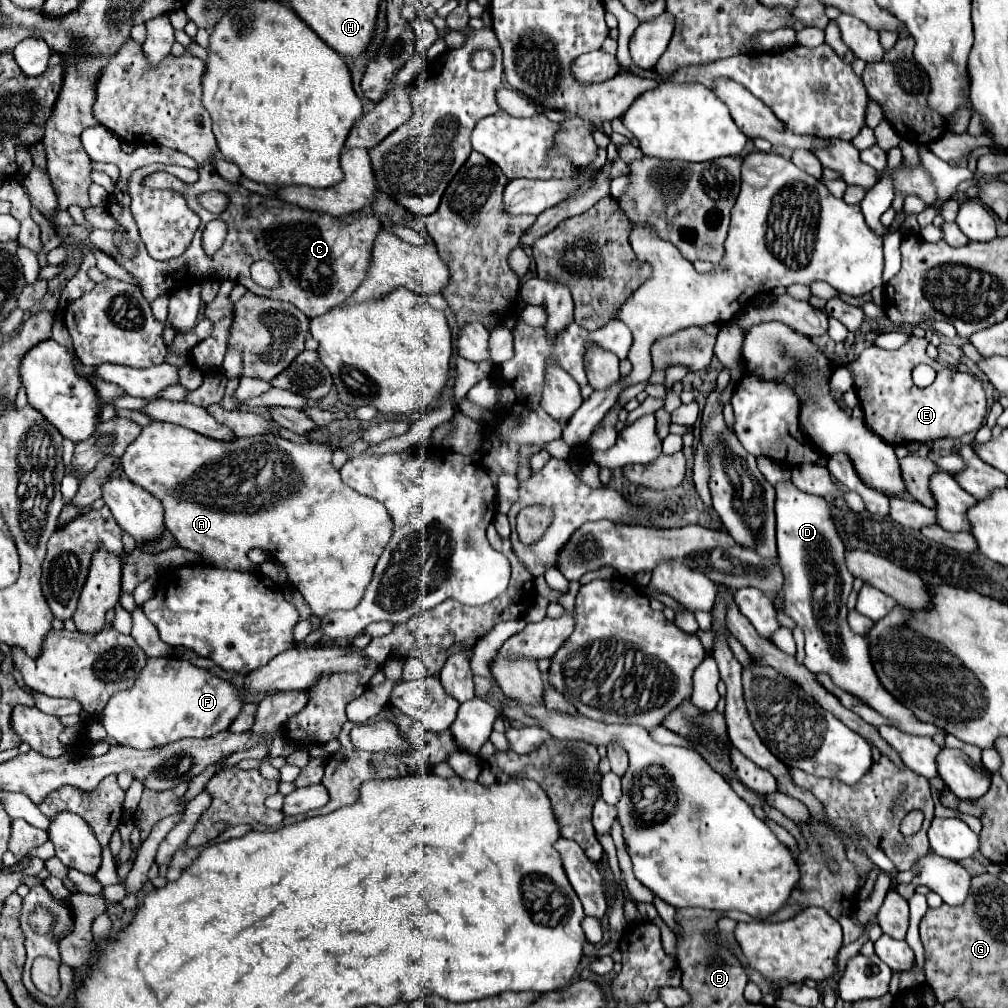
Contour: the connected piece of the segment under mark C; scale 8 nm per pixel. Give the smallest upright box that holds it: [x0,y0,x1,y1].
[89,145,381,317]

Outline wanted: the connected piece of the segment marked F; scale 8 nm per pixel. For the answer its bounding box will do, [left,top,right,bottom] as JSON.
[101,657,245,749]

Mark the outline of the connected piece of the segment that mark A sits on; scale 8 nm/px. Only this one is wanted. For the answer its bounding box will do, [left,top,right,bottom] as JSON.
[121,421,393,617]

